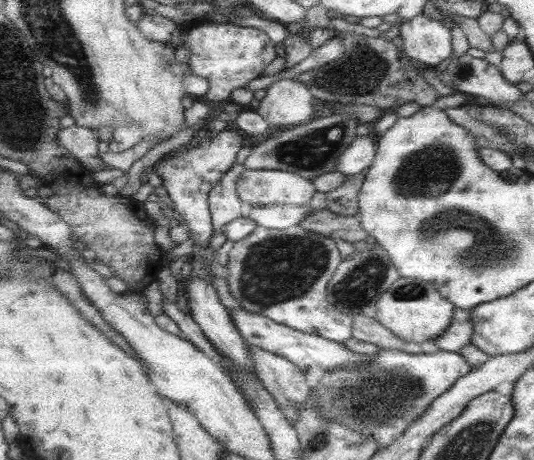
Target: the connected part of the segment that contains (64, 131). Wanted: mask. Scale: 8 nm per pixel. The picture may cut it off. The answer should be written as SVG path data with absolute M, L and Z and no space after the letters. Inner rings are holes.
M74 125L61 127L57 132L58 144L66 150L78 163L89 171L103 170L98 154L102 145L97 139L94 129Z

